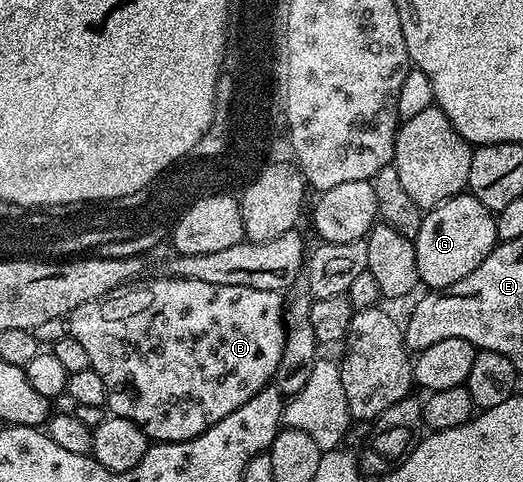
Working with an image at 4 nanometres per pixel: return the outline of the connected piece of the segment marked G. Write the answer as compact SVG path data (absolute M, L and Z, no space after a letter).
M465 191L446 199L440 205L424 213L424 222L414 239L416 246L416 262L418 263L419 284L432 291L443 291L458 283L458 279L466 279L486 255L495 249L496 219L493 210L488 209Z

